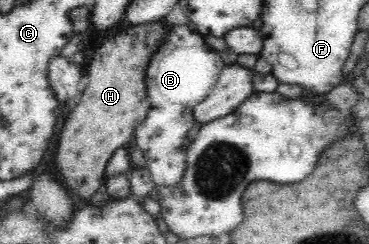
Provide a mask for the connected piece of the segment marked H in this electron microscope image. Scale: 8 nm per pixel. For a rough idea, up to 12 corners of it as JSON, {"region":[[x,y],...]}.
{"region":[[166,18],[125,23],[85,69],[59,173],[81,199],[149,109]]}

